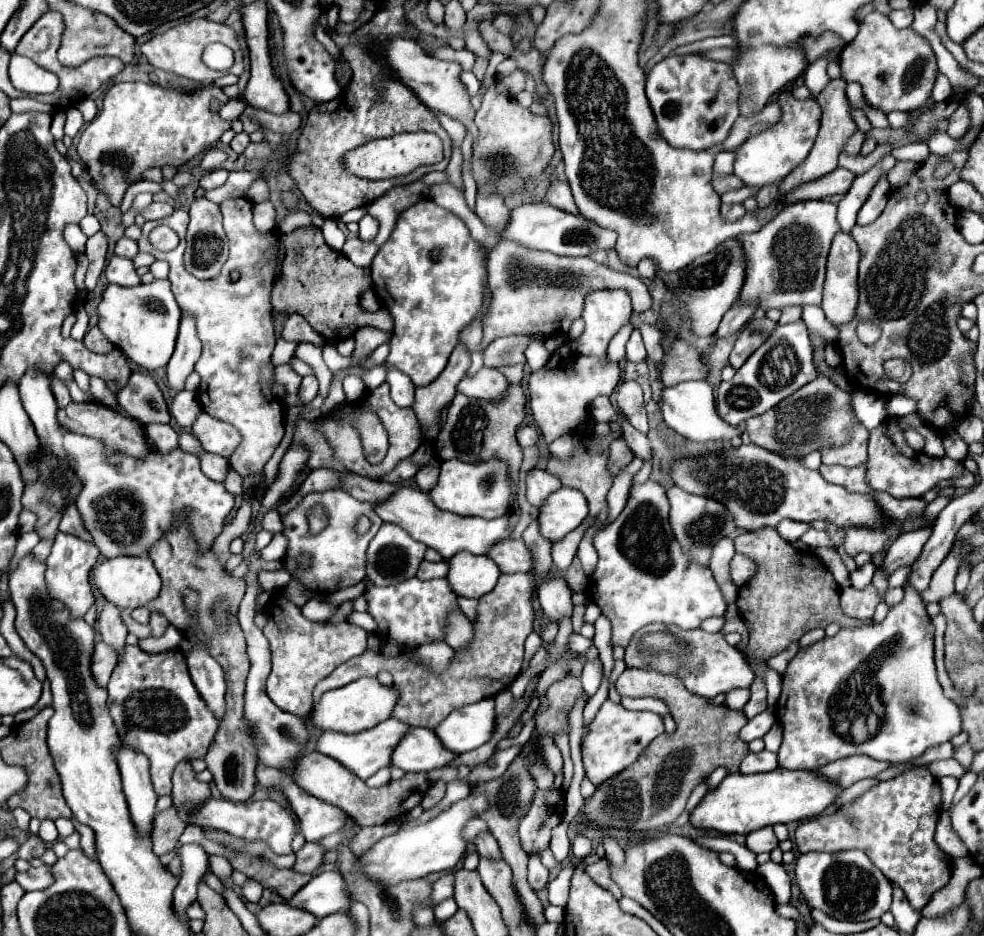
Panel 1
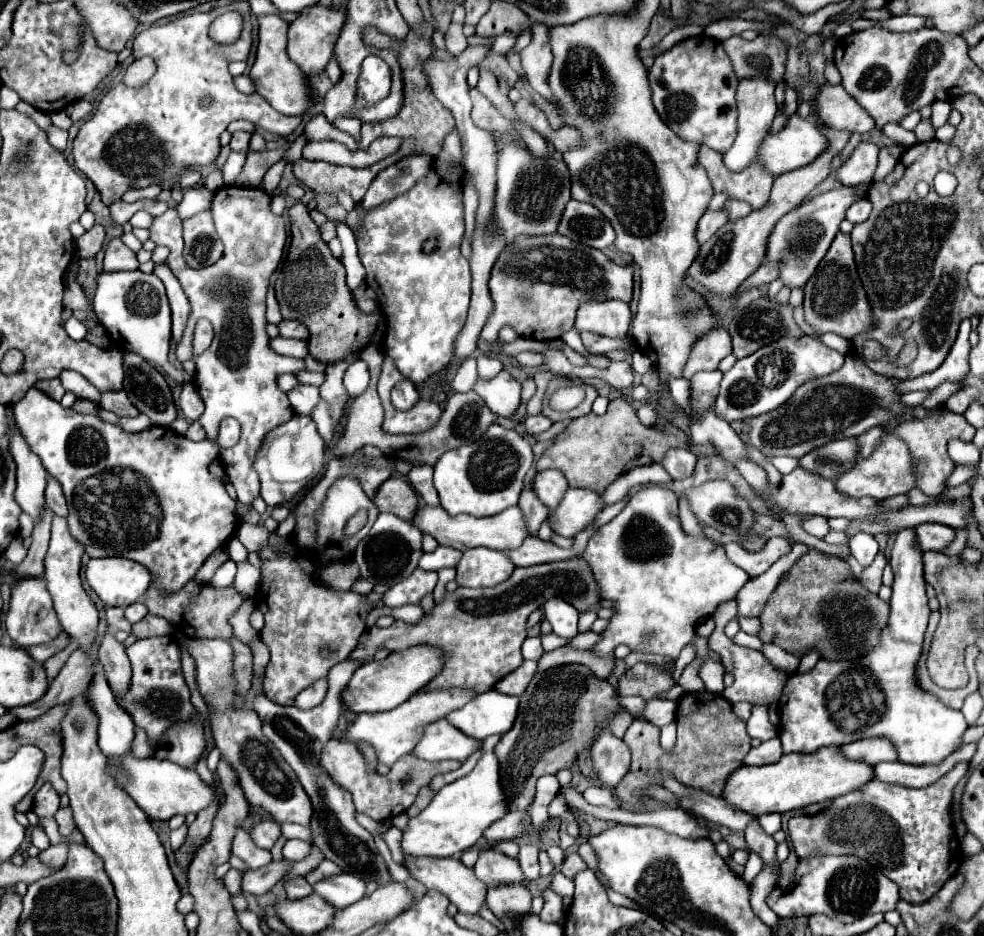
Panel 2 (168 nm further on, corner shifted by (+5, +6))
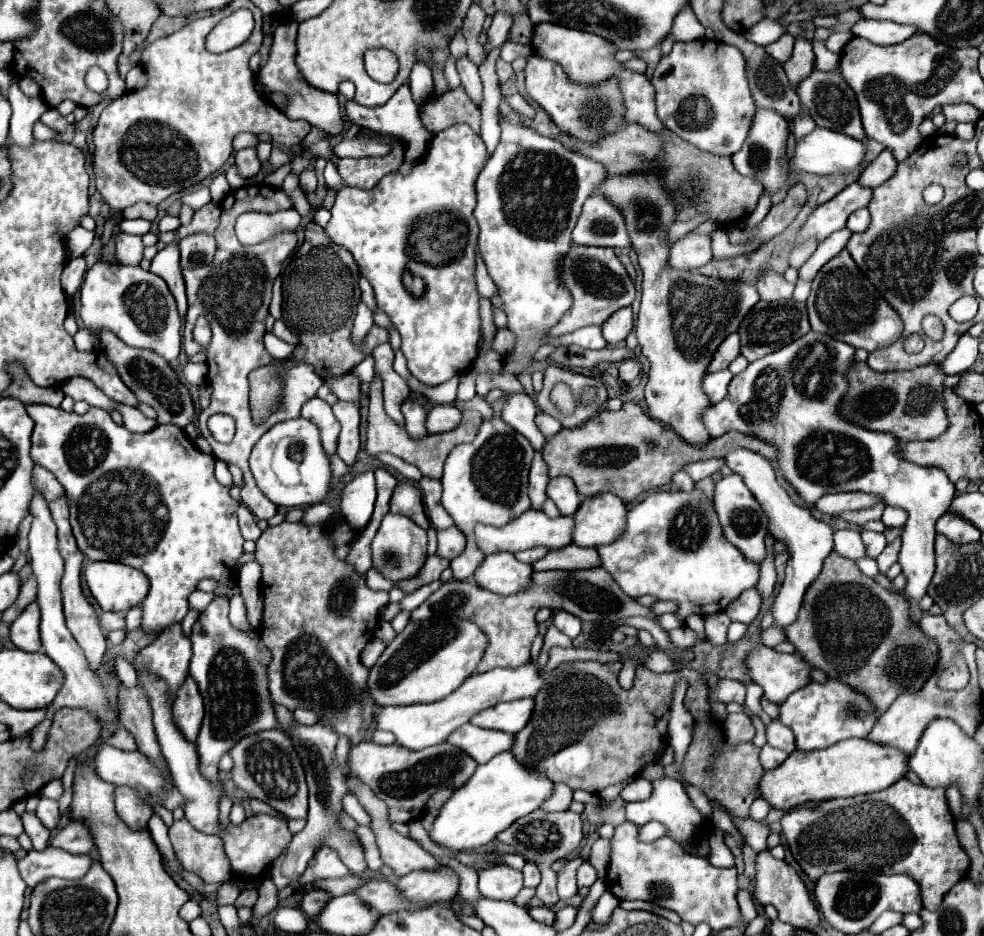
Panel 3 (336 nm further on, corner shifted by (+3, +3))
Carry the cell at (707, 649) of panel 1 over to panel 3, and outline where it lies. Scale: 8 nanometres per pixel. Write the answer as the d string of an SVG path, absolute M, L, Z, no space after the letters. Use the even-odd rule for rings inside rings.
M756 646L746 654L746 672L764 690L764 698L782 704L792 692L810 682L812 666L798 654L780 654L774 648Z

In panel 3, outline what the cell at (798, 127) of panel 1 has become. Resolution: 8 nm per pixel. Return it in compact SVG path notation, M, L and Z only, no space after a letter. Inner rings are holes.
M816 128L796 142L790 166L792 170L810 174L840 174L856 168L864 152L864 142L840 132Z

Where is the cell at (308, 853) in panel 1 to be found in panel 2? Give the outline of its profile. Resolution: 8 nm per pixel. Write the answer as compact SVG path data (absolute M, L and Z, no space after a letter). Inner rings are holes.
M272 861L270 865L256 869L256 871L246 871L244 881L242 881L242 889L250 895L264 895L268 893L286 873L290 871L288 863L276 863Z

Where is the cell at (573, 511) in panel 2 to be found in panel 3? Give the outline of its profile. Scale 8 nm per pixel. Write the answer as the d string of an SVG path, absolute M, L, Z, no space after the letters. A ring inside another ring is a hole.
M596 494L582 500L574 514L572 542L580 546L600 546L614 542L626 522L626 504L614 494Z

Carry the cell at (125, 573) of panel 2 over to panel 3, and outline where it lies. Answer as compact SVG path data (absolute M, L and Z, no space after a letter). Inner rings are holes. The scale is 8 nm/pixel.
M88 562L84 570L88 588L102 610L130 610L148 594L148 578L120 562Z

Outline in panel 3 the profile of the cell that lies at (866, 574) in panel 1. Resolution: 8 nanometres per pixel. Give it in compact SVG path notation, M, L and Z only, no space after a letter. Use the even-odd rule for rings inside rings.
M862 532L862 542L866 546L866 556L870 558L876 558L886 546L884 534L878 534L878 532Z

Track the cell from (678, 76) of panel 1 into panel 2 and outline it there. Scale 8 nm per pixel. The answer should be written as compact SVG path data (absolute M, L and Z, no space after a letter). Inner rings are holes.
M698 35L676 43L670 51L654 59L648 79L652 87L652 103L660 119L666 121L682 139L696 141L698 145L706 145L718 153L724 153L732 147L738 133L738 79L734 75L732 61L720 41ZM690 105L692 109L688 109Z

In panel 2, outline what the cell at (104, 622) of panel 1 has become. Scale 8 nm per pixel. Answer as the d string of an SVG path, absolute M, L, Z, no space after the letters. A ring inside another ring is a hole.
M108 629L98 653L100 653L100 665L104 669L104 675L112 687L112 691L116 695L124 695L130 687L132 669L130 669L130 661L126 657L126 649L122 647L122 643L118 643L114 639L112 629Z

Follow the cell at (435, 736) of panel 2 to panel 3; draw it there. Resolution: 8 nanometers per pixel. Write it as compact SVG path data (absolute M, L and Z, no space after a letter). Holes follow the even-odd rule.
M462 724L446 738L446 742L454 744L456 748L462 748L462 752L470 754L470 758L478 764L484 764L494 754L510 750L514 736L498 730L484 730L472 724Z

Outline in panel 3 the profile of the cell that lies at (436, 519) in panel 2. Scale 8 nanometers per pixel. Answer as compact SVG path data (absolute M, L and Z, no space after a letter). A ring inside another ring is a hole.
M526 510L522 516L514 518L510 524L496 528L496 526L484 526L478 524L478 528L474 528L474 536L476 536L476 546L478 550L482 550L484 554L492 554L492 552L520 552L520 550L528 550L534 546L548 546L548 548L562 548L566 544L570 544L570 532L572 532L574 520L572 516L558 516L558 518L548 518L544 512L534 512L534 510ZM480 546L500 546L500 548L480 548Z

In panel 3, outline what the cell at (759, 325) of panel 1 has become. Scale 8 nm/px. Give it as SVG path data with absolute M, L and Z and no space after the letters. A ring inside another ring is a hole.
M784 300L784 302L776 302L774 306L770 306L768 302L758 302L742 320L738 334L742 338L742 356L752 362L758 360L774 350L780 350L784 346L788 346L790 342L802 338L806 332L810 332L810 324L806 320L806 304L796 302L796 300Z

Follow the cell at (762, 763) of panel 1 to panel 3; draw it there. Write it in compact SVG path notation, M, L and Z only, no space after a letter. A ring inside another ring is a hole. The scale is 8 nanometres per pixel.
M764 746L760 750L760 762L762 762L764 770L772 770L772 768L780 766L786 758L788 758L788 752L782 752L782 750L772 748L772 746Z

